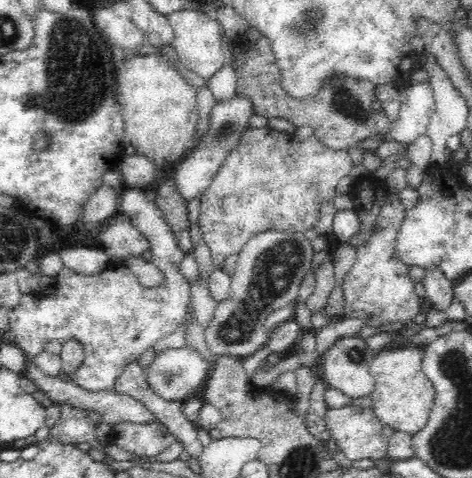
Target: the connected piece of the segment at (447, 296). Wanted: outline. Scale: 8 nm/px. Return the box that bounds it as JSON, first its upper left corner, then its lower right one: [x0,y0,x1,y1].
[424,268,456,312]

